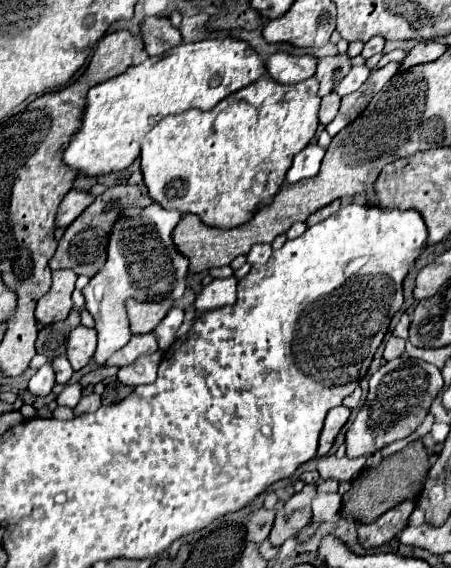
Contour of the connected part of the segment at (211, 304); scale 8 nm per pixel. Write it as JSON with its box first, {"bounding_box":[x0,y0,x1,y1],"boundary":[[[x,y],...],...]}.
{"bounding_box":[195,275,237,319],"boundary":[[[235,275],[227,279],[213,279],[195,299],[195,319],[199,319],[207,311],[221,309],[225,305],[233,305],[237,301],[237,279]]]}

